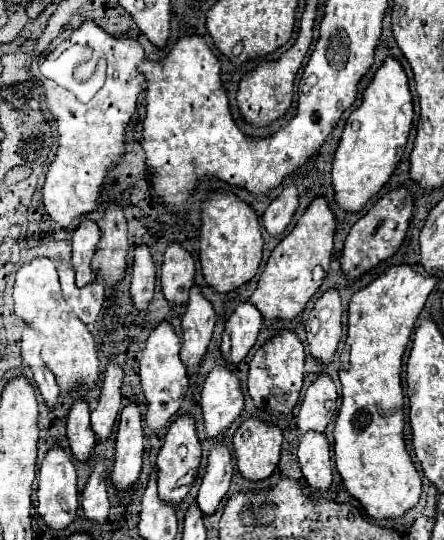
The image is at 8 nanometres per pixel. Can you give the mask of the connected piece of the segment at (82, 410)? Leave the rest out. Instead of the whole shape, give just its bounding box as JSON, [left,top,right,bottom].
[68,400,96,462]

